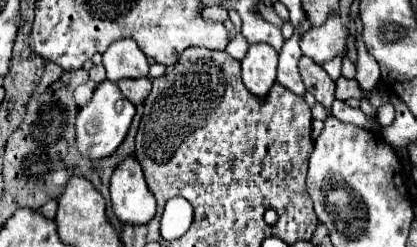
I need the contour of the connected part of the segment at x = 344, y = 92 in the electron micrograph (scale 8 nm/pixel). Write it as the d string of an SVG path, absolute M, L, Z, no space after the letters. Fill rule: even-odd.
M340 77L336 81L336 97L342 99L342 101L346 101L350 97L362 97L356 79L344 79L344 77Z

